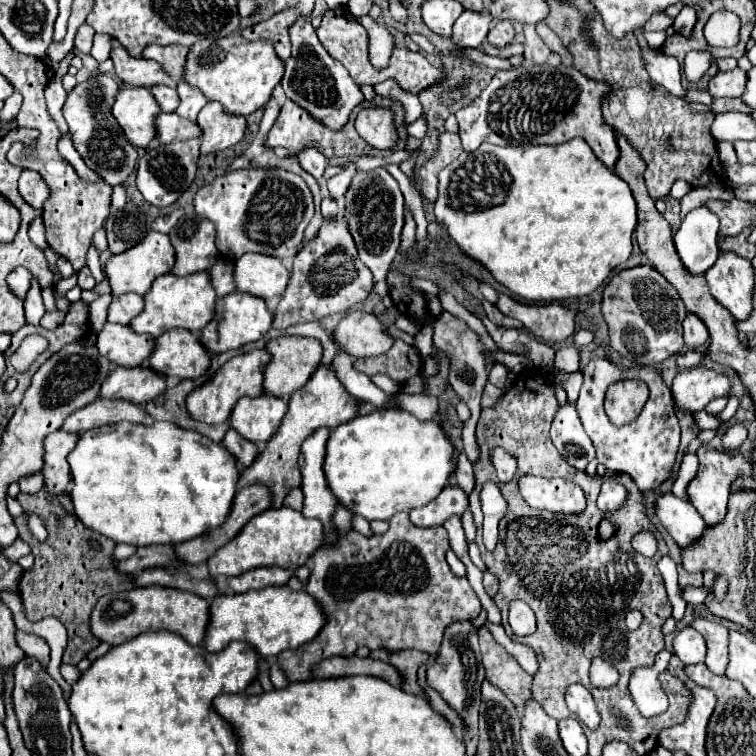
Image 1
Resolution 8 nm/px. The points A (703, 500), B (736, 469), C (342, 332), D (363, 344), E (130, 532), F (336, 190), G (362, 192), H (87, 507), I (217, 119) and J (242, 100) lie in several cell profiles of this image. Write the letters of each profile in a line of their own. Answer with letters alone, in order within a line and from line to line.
A B
C D
E H
F
G
I
J

